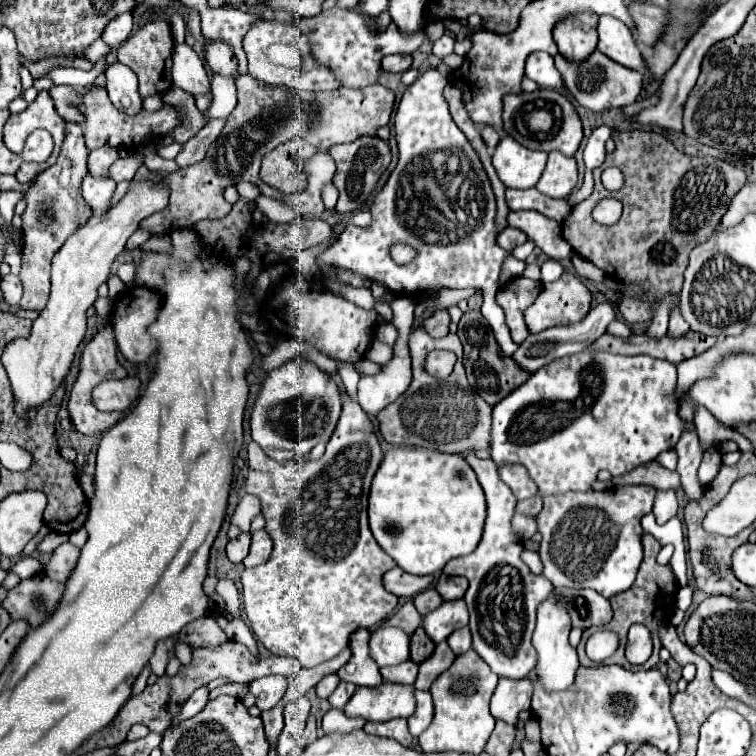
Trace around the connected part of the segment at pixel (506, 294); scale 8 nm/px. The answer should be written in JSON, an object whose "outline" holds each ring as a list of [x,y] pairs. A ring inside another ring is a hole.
{"outline":[[[519,276],[503,284],[497,292],[497,304],[505,310],[505,322],[511,330],[511,338],[515,344],[521,344],[529,336],[523,314],[535,302],[541,288],[543,288],[541,282]]]}

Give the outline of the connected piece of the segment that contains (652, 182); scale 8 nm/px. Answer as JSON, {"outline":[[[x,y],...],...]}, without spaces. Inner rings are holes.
{"outline":[[[619,130],[613,140],[617,144],[615,150],[607,156],[603,166],[593,170],[593,194],[577,204],[571,210],[571,216],[563,222],[563,238],[579,256],[593,262],[611,278],[627,284],[637,282],[647,290],[643,296],[623,296],[619,302],[619,312],[629,324],[633,324],[649,320],[651,304],[663,294],[679,292],[683,284],[681,266],[683,270],[687,268],[689,252],[695,244],[701,244],[711,236],[715,224],[719,224],[727,212],[731,196],[735,196],[747,176],[737,166],[711,156],[691,158],[657,132]],[[607,166],[623,170],[623,190],[605,190],[601,184],[601,172]],[[603,198],[623,202],[623,214],[613,226],[597,224],[591,216],[593,208]]]}

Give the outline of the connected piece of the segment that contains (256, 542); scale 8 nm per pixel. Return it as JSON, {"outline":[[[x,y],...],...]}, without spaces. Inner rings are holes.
{"outline":[[[265,530],[253,532],[251,536],[253,536],[251,550],[249,550],[249,556],[243,560],[245,568],[253,568],[253,566],[259,566],[259,564],[267,562],[269,556],[271,556],[271,550],[273,550],[273,542],[271,542],[271,538],[267,536]]]}

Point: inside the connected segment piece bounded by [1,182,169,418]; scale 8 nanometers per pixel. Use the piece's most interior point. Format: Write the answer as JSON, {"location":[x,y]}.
{"location":[37,365]}

